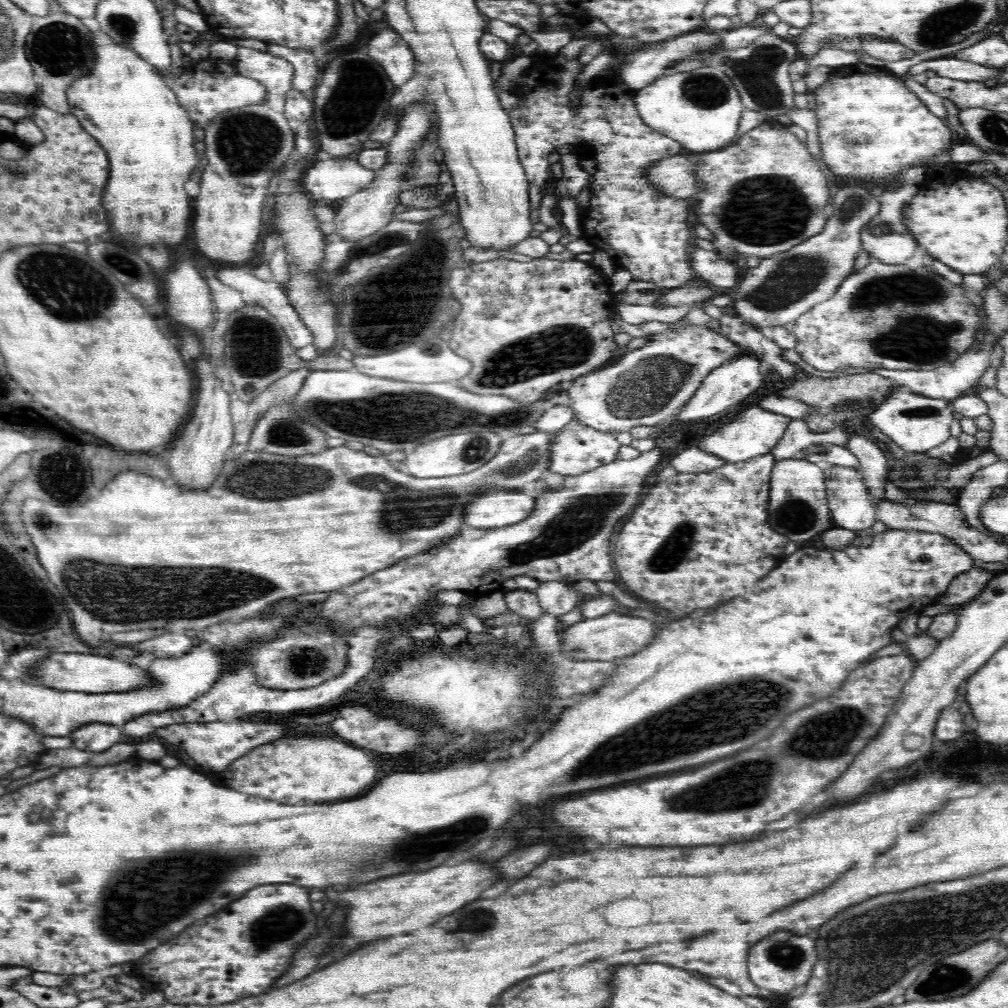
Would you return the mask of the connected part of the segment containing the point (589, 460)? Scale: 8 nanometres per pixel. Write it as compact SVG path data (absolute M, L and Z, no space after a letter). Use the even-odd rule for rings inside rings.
M574 416L574 420L566 424L562 430L558 431L558 434L554 436L554 440L551 441L549 465L547 466L548 472L556 472L556 474L562 474L565 476L578 476L583 472L588 472L593 468L608 464L618 458L619 449L621 448L620 442L617 440L616 434L612 432L601 432L595 430L586 424L583 424L578 417Z

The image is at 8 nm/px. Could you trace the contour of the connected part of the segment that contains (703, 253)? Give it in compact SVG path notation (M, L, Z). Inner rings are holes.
M690 245L687 253L696 274L706 282L716 284L715 287L720 292L732 289L734 284L738 284L738 268L722 260L716 252Z

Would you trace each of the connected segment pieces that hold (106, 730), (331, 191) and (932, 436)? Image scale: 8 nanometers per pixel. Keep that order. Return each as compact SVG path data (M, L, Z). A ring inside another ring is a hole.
M102 722L84 724L76 732L71 732L69 738L72 739L74 748L91 753L104 752L122 741L118 725Z
M351 159L326 160L326 162L309 164L301 178L301 190L309 194L314 203L325 202L330 204L334 200L344 199L362 190L368 186L370 181L374 180L374 177L374 170L368 170Z
M898 386L868 416L868 429L876 428L878 433L882 432L906 452L925 453L950 438L950 425L955 417L957 415L951 406L951 401L928 398L906 387Z

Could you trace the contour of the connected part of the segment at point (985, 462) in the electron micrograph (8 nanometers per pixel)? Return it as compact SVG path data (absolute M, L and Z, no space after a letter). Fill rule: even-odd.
M990 449L988 451L984 450L979 456L973 459L966 460L960 458L956 464L949 465L948 482L945 483L944 488L957 500L961 493L958 491L970 482L972 475L977 470L998 462L998 460L998 456Z

